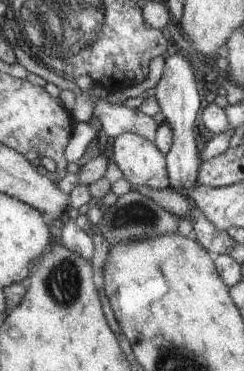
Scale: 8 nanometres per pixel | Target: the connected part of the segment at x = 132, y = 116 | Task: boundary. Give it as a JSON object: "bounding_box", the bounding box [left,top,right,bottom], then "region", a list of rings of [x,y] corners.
{"bounding_box":[93,98,160,142],"region":[[[96,98],[93,114],[98,116],[101,129],[110,138],[116,138],[125,132],[142,135],[142,138],[150,139],[150,142],[154,142],[156,138],[160,118],[142,113],[135,104],[110,106],[105,98]]]}

